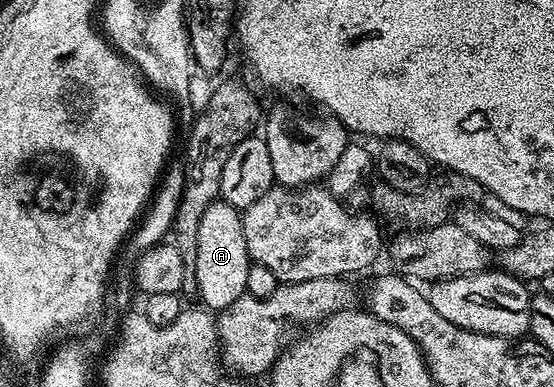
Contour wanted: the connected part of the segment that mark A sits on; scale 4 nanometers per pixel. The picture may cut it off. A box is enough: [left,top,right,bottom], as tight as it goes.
[196,202,250,310]

